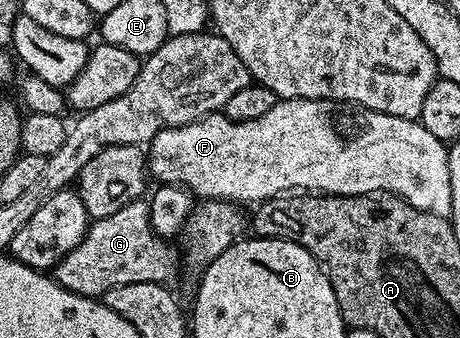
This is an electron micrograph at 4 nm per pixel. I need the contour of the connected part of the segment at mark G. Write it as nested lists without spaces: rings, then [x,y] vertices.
[[[141,197],[122,205],[118,213],[110,217],[93,219],[88,224],[88,231],[70,253],[54,268],[54,278],[58,285],[70,289],[70,293],[102,297],[118,285],[131,283],[171,284],[176,270],[181,270],[182,259],[172,248],[169,240],[156,234],[150,221],[149,200]]]

